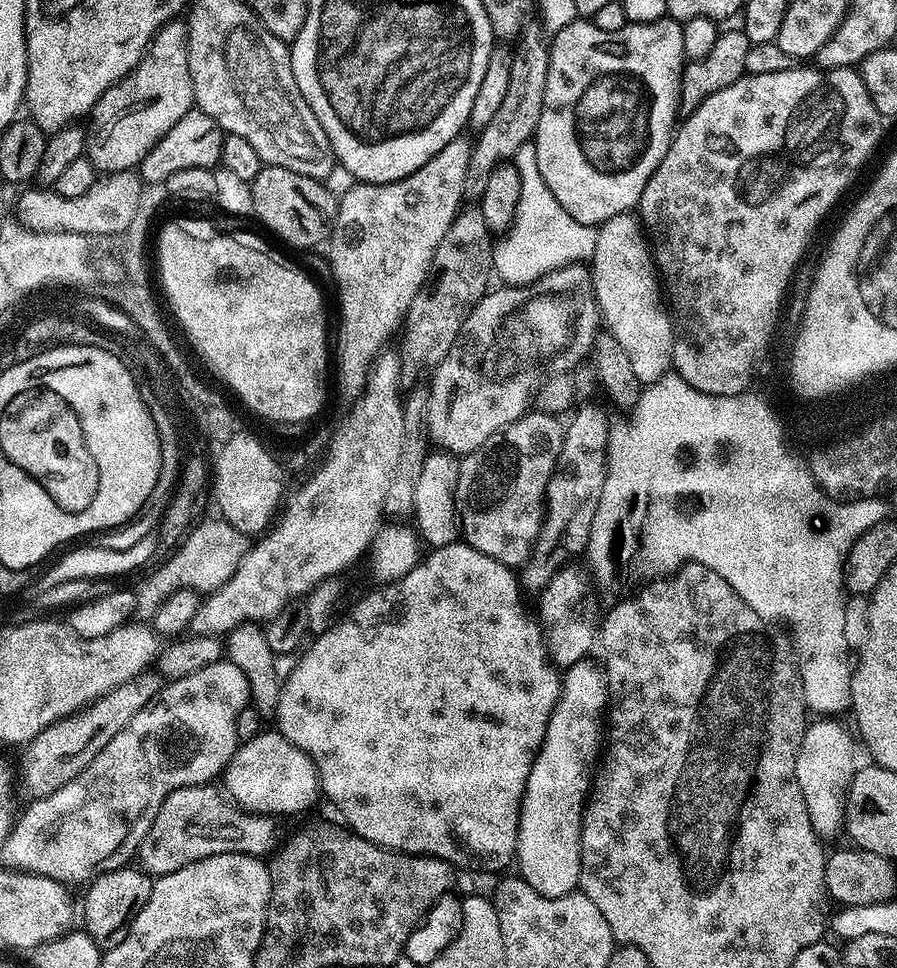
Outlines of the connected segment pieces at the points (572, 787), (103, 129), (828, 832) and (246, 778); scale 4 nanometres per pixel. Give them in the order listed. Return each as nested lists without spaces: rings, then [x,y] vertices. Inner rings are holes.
[[[588,658],[582,659],[576,664],[571,664],[563,673],[560,700],[552,712],[552,718],[548,723],[546,734],[544,735],[544,741],[540,747],[539,754],[535,758],[535,762],[532,764],[530,778],[527,782],[527,788],[524,791],[523,802],[520,804],[520,826],[518,828],[516,855],[514,857],[515,863],[517,865],[520,863],[518,875],[520,879],[526,881],[530,886],[534,886],[534,890],[538,894],[542,894],[546,898],[562,898],[563,896],[568,896],[571,892],[577,891],[580,883],[580,823],[584,817],[584,806],[590,791],[590,781],[594,776],[594,765],[597,763],[598,753],[602,748],[602,721],[605,719],[608,706],[608,685],[604,682],[601,665],[599,663],[591,664],[590,661],[591,659]]]
[[[183,19],[167,20],[152,35],[148,51],[138,62],[138,66],[126,74],[117,84],[112,84],[98,98],[90,113],[92,125],[86,128],[86,155],[96,167],[97,173],[127,172],[135,169],[146,154],[178,122],[194,108],[194,86],[190,78],[190,58],[188,57],[188,25]]]
[[[836,718],[813,719],[804,729],[796,763],[798,786],[802,786],[802,798],[806,798],[806,810],[810,810],[810,822],[814,822],[814,830],[821,838],[828,838],[844,828],[844,803],[848,801],[848,787],[858,771],[857,741],[853,733],[851,731],[848,733],[839,724],[840,722]]]
[[[278,730],[260,731],[254,738],[243,741],[232,755],[232,761],[222,773],[223,787],[227,795],[235,800],[240,807],[247,812],[258,812],[267,814],[273,818],[280,816],[292,816],[295,812],[304,812],[316,799],[321,799],[320,776],[316,772],[314,762],[303,752],[294,746]]]

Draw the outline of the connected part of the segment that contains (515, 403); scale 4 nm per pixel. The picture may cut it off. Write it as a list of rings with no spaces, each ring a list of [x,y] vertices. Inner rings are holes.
[[[583,263],[563,264],[545,276],[539,276],[532,284],[499,287],[485,292],[470,310],[462,330],[456,334],[450,354],[446,354],[433,371],[436,373],[432,376],[428,393],[427,426],[431,437],[457,458],[478,450],[486,438],[498,434],[526,415],[549,375],[548,363],[559,356],[562,363],[570,363],[576,344],[582,343],[587,336],[595,337],[602,328],[592,274]]]

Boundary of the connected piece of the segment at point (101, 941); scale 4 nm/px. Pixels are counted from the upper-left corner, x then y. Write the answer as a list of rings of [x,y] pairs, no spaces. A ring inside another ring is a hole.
[[[132,867],[116,868],[112,872],[101,871],[88,886],[82,928],[102,950],[118,946],[122,938],[126,938],[134,918],[138,918],[138,910],[142,910],[142,906],[146,906],[146,898],[150,898],[153,877],[139,867]]]

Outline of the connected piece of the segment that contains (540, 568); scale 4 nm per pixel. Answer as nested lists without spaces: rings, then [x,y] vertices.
[[[582,404],[571,413],[572,421],[567,421],[560,463],[548,483],[544,526],[540,529],[531,560],[523,565],[518,576],[523,591],[528,594],[539,593],[558,569],[587,549],[594,513],[598,511],[598,498],[602,498],[602,486],[608,473],[608,442],[614,428],[608,425],[608,416],[598,405]]]

